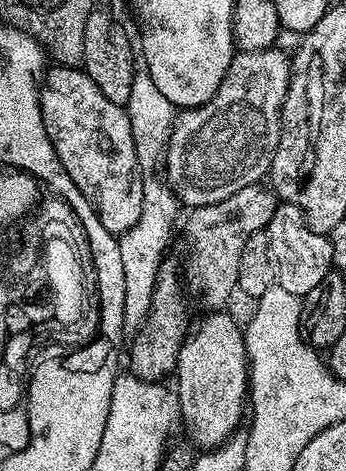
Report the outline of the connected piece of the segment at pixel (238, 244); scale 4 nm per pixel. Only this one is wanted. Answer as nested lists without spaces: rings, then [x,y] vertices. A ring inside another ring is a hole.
[[[256,183],[247,185],[247,189],[239,189],[239,193],[231,193],[231,197],[215,205],[194,207],[188,212],[189,224],[185,227],[185,235],[193,250],[193,267],[201,282],[201,299],[209,306],[206,308],[224,308],[233,291],[235,295],[239,261],[243,261],[243,245],[247,245],[255,233],[268,228],[271,217],[277,212],[278,202],[276,194],[268,186]]]

